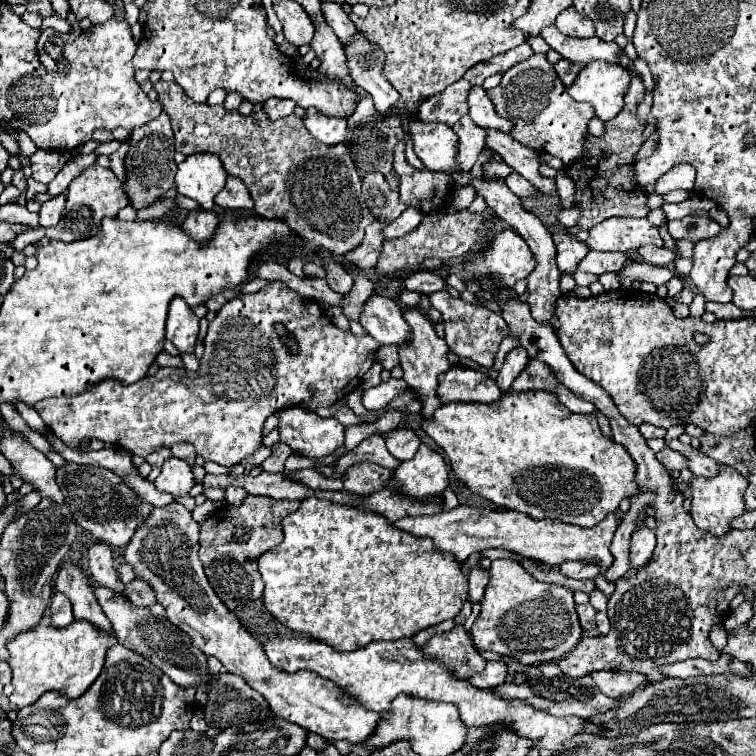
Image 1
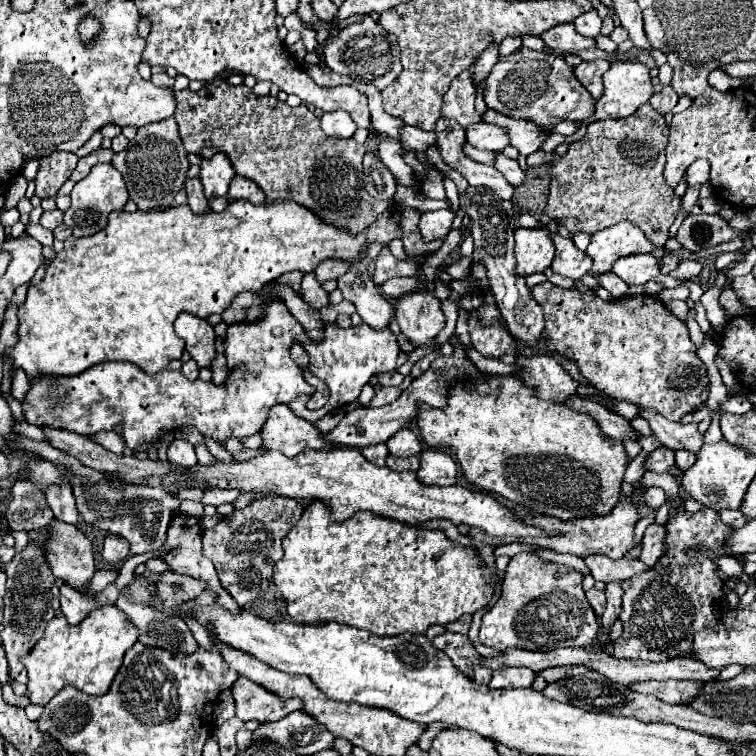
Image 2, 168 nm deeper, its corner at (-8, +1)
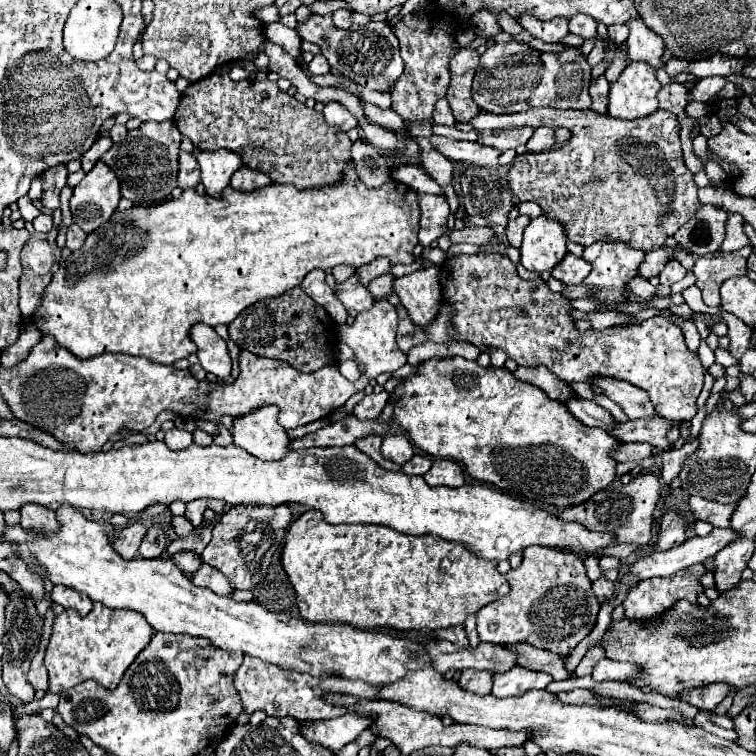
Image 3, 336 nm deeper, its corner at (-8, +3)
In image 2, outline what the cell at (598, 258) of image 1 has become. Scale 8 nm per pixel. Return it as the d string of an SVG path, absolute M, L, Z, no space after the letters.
M631 254L617 258L613 272L627 282L627 286L641 286L659 274L659 260L653 254Z

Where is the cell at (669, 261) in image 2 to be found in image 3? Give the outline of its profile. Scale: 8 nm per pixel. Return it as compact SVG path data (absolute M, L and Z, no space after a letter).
M671 260L667 266L665 266L665 270L663 270L663 274L659 274L659 278L661 278L661 284L665 284L665 286L671 286L673 282L679 282L679 280L683 280L687 276L687 270L677 262L677 260Z

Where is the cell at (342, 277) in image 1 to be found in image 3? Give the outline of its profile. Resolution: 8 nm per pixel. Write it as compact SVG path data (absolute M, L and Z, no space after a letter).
M351 276L349 280L345 280L341 284L335 284L335 296L345 306L345 310L363 312L375 304L369 290L355 276Z

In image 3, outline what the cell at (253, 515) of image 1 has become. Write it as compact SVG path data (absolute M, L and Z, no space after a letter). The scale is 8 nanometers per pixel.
M235 506L227 514L223 514L223 518L213 528L213 538L203 550L201 558L203 562L223 572L231 580L233 588L253 590L255 584L259 584L263 576L267 576L271 556L281 548L289 522L289 506Z

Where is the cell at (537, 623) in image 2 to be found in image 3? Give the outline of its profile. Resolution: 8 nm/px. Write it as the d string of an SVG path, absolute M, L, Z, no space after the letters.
M529 546L523 552L523 564L517 570L507 572L507 580L511 584L511 592L483 606L477 612L477 632L481 642L503 644L503 646L515 642L527 642L535 648L545 648L559 656L569 656L573 648L593 630L597 622L599 600L593 594L591 580L587 578L587 570L579 556L561 550L547 550L543 546Z

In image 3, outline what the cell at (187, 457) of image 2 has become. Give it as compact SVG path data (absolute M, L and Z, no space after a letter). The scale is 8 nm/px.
M171 428L165 432L165 444L171 450L183 450L187 446L193 444L193 436L187 430L179 430L179 428Z

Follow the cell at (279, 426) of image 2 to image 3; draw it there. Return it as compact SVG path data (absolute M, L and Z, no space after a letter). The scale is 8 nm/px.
M261 406L233 418L233 444L261 460L279 460L289 452L289 436L277 424L277 406Z

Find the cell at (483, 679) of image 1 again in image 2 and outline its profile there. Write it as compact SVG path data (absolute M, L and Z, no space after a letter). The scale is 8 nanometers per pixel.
M501 668L493 672L493 678L489 682L491 688L527 688L533 684L535 674L531 668Z

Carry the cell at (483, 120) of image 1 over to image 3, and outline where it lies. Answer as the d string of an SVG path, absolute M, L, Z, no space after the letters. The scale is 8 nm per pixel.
M537 128L531 140L527 142L529 152L545 152L551 150L555 144L555 132L551 128Z

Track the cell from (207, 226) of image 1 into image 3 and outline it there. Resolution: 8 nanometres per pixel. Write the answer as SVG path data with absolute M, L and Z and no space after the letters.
M179 150L179 174L177 174L177 184L181 190L185 188L195 188L199 184L199 166L197 160L191 152Z

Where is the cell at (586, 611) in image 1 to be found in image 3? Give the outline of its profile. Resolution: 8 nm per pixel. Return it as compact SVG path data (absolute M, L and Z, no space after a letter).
M599 578L597 582L593 582L593 590L595 590L595 596L599 598L599 602L607 602L615 594L615 582L611 582L607 578Z

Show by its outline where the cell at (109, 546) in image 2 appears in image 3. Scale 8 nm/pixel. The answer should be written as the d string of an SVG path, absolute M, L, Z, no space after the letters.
M139 522L129 524L127 528L121 530L121 534L119 534L119 538L115 540L113 546L115 546L115 550L117 550L125 560L131 560L131 558L137 556L139 544L143 542L145 534L147 534L147 528L145 528L143 524L139 524Z

